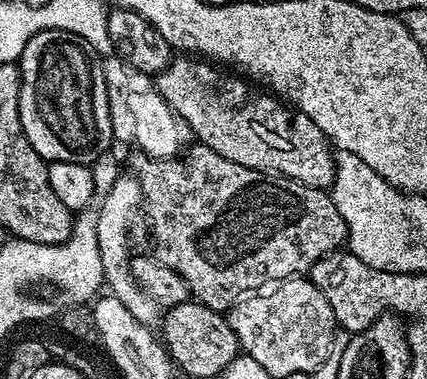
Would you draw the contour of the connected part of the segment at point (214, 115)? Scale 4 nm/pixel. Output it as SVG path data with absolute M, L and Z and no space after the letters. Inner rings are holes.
M178 56L156 78L160 96L169 104L175 115L178 113L186 121L187 128L207 146L206 150L211 155L230 154L234 162L246 162L246 166L262 166L262 170L286 170L286 175L291 179L298 176L302 166L310 165L309 185L313 189L326 190L335 185L336 158L328 147L327 139L321 133L314 132L305 150L302 147L301 136L294 131L294 122L290 119L291 111L289 109L283 108L273 97L261 98L260 95L253 94L245 86L247 83L241 77L238 77L239 79L229 78L228 75L221 74L220 71L213 70L213 68L218 69L209 61L199 60L194 56Z

